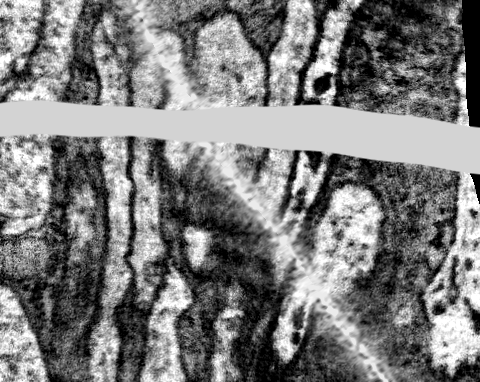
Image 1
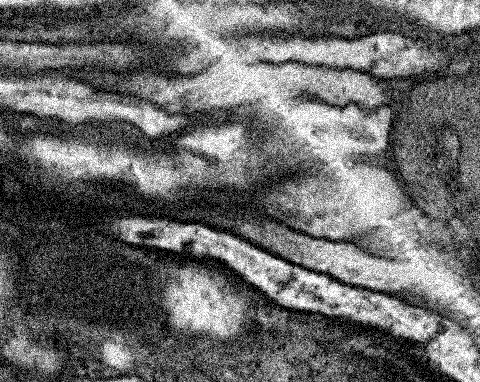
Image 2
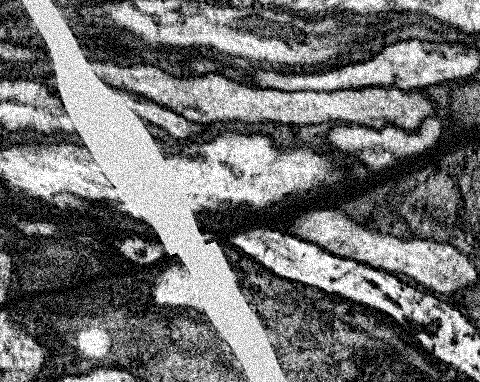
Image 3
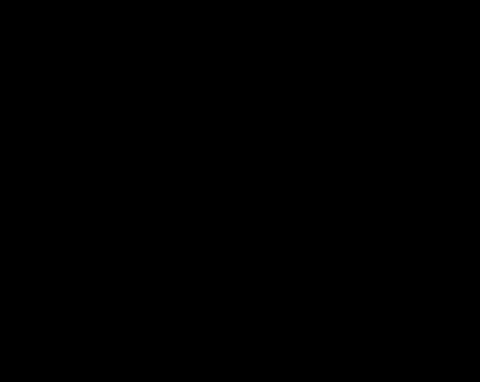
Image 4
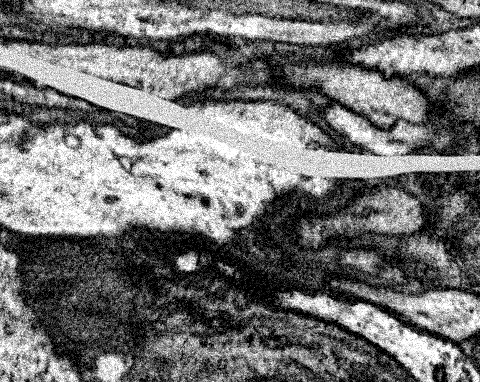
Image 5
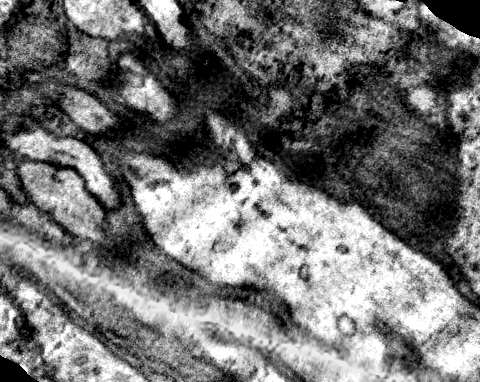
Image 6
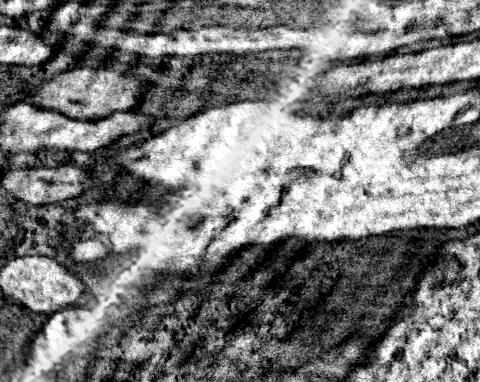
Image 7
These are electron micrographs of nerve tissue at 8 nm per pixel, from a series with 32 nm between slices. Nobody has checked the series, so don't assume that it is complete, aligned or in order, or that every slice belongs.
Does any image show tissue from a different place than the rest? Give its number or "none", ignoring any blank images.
none

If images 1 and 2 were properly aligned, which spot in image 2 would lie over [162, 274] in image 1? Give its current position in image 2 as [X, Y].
[186, 109]

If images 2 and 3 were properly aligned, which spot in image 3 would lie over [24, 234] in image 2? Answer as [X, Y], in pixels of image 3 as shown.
[15, 236]

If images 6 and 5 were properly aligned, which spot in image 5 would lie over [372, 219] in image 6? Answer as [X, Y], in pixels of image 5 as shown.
[104, 237]

